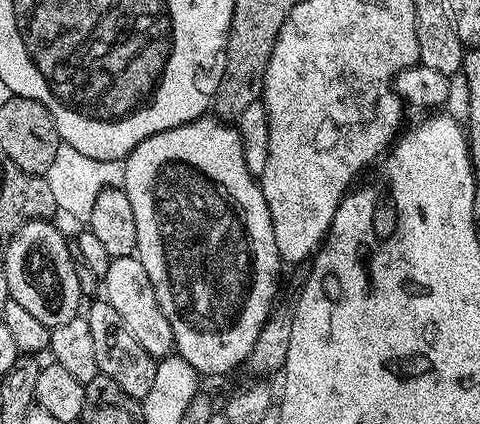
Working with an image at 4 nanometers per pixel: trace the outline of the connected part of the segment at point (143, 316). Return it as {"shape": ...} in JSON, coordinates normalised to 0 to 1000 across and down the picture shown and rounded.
{"shape":[[[288,604],[233,608],[215,656],[215,691],[219,705],[252,743],[269,781],[277,783],[277,795],[317,842],[338,844],[358,825],[363,816],[358,771],[352,769],[350,748],[333,731],[317,660],[304,646]]]}

